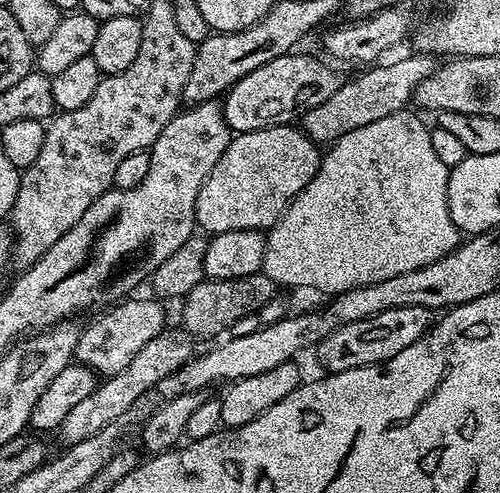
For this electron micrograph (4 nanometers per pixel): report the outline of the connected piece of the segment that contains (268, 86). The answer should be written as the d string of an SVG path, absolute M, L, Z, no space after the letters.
M299 54L273 57L273 61L261 65L261 69L253 69L253 73L241 77L241 81L226 91L221 106L232 132L242 133L294 124L309 109L313 109L313 105L321 105L329 101L333 93L337 93L345 81L344 76L339 76L326 58L323 60L315 55Z

